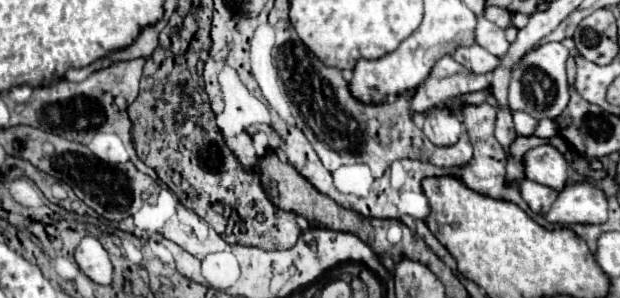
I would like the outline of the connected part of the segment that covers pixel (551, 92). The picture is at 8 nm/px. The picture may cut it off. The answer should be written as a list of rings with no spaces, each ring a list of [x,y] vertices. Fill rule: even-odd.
[[[550,42],[540,46],[538,50],[528,52],[516,64],[516,68],[512,68],[508,106],[512,110],[522,110],[538,120],[558,118],[570,98],[568,80],[566,80],[566,58],[568,58],[568,50],[560,42]]]

